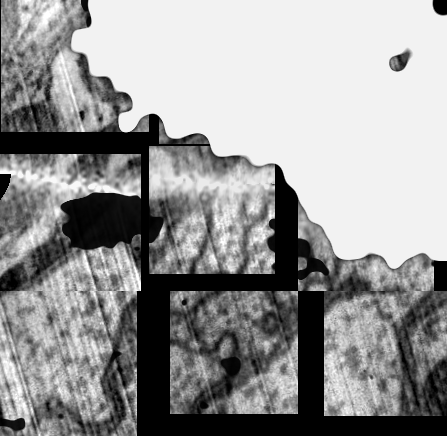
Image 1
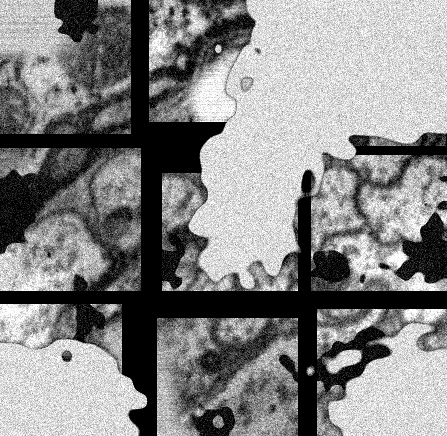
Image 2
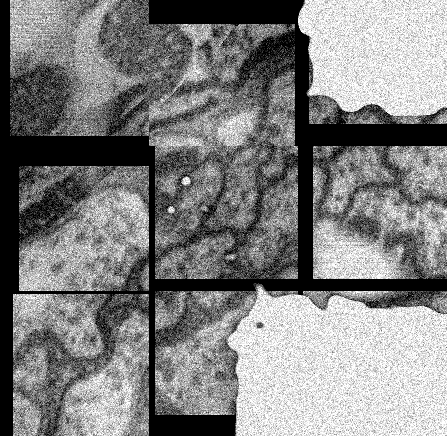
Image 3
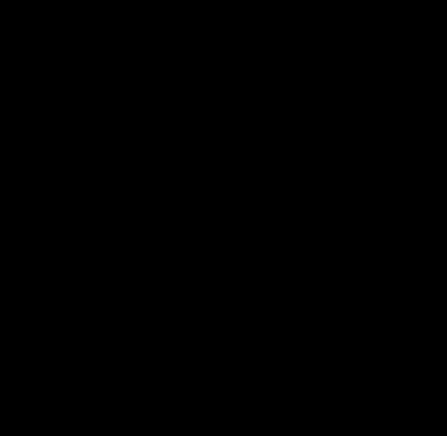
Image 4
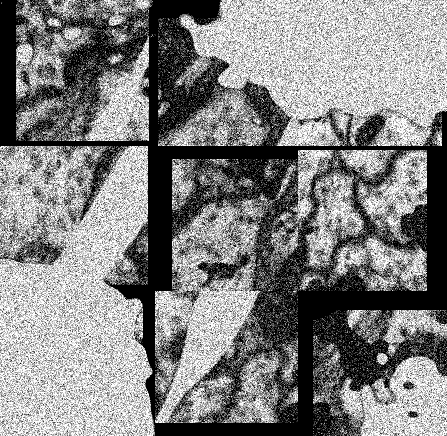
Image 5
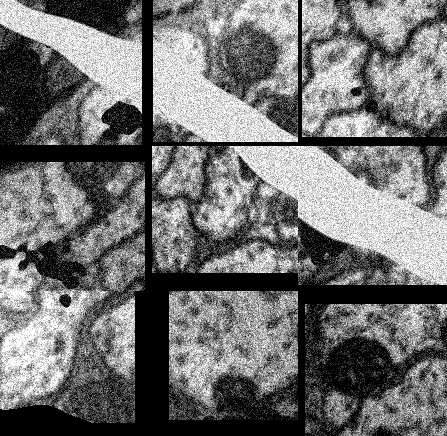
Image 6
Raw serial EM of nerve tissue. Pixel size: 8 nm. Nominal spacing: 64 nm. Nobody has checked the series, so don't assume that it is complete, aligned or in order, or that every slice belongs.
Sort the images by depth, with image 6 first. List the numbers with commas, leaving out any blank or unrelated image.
6, 5, 2, 1, 3

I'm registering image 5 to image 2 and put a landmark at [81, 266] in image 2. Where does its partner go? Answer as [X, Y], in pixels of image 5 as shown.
[243, 135]

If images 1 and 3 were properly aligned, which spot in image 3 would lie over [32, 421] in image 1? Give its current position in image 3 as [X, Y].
[20, 347]

